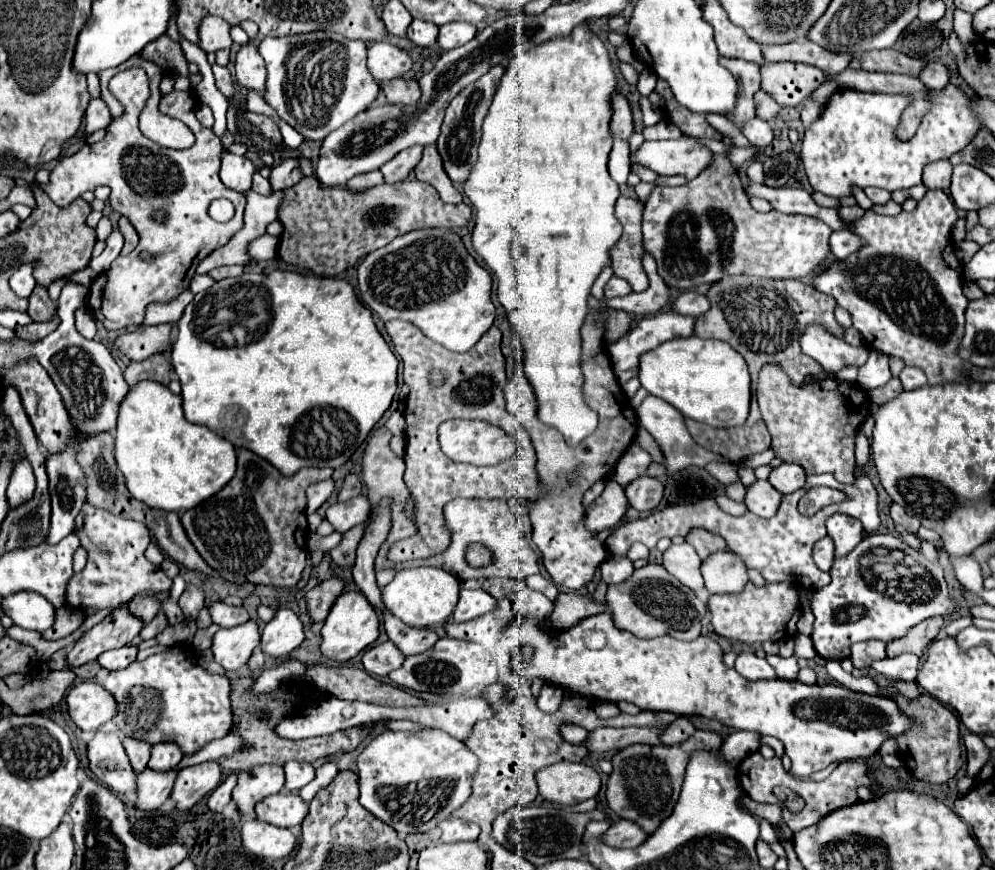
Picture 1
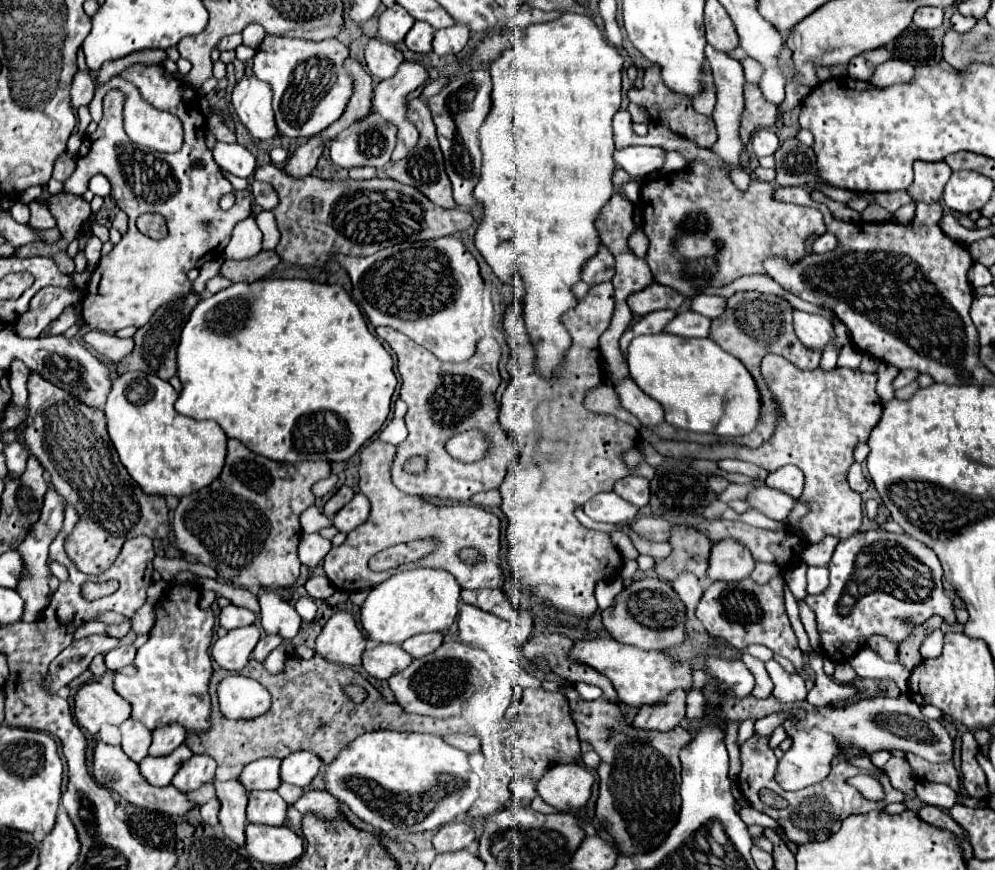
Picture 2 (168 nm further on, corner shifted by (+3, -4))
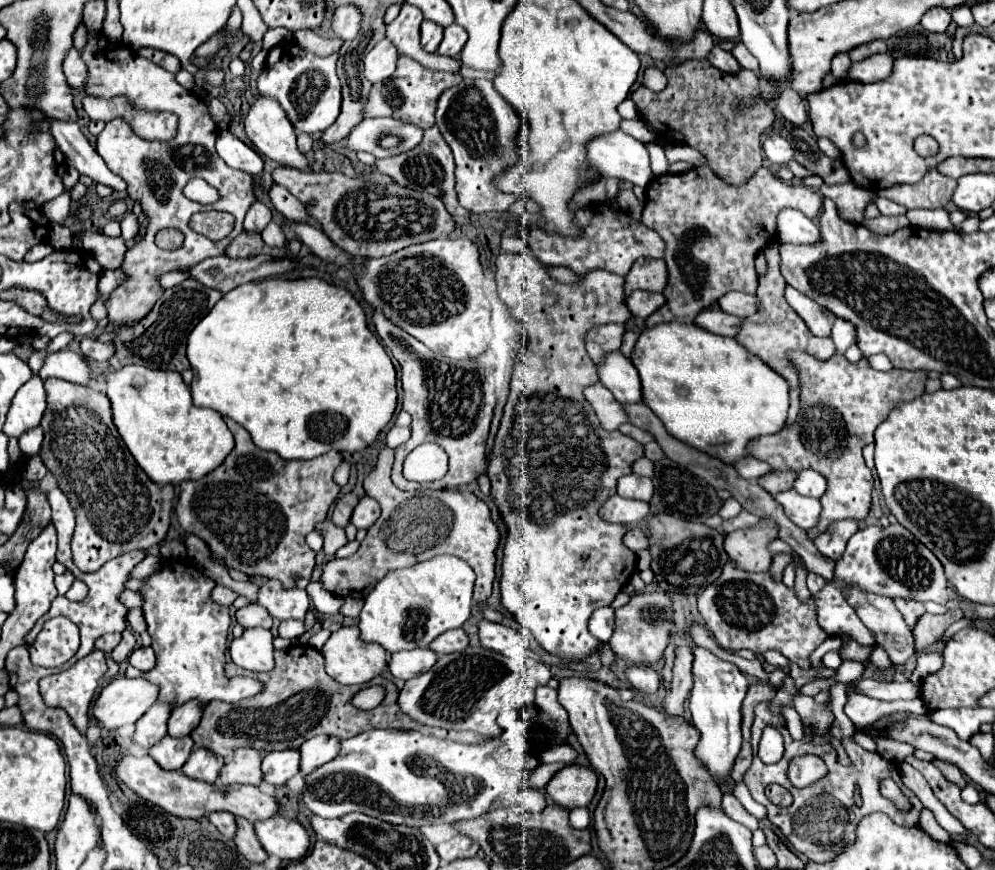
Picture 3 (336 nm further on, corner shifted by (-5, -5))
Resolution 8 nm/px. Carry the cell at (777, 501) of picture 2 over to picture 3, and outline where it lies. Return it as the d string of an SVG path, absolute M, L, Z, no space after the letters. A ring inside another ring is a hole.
M786 490L786 492L776 494L774 500L782 504L784 514L802 530L808 530L818 522L818 516L822 510L818 498L806 498L794 490Z

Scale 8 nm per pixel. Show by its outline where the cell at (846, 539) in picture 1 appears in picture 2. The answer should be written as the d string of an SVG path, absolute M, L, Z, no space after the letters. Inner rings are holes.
M768 353L762 359L762 375L766 377L768 387L780 403L784 415L778 421L774 437L770 437L770 441L766 441L758 449L750 449L728 441L714 445L662 441L648 433L646 427L640 429L642 439L650 441L654 449L666 457L694 457L710 461L742 459L760 465L770 473L784 463L798 465L806 475L806 487L800 499L808 503L808 495L812 495L810 511L800 519L800 529L806 541L816 543L826 535L834 535L840 539L850 537L860 529L862 523L862 499L860 493L848 487L846 475L850 465L854 463L854 447L858 443L868 441L870 431L882 417L882 401L876 395L876 373L862 373L860 369L848 367L834 367L830 371L806 371L798 369L782 355Z

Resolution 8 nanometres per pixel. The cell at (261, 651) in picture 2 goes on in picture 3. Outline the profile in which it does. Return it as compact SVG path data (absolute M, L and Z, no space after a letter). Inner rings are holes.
M286 620L286 622L280 622L278 626L278 636L280 638L298 638L300 634L304 632L304 622L298 622L298 620Z

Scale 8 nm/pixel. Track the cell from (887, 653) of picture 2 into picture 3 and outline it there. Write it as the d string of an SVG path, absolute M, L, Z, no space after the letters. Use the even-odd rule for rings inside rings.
M896 598L894 604L896 604L896 608L904 614L902 618L904 618L906 624L910 626L910 630L914 628L914 624L918 622L918 618L926 612L924 606L922 606L920 602L914 602L914 600L902 600L902 598Z

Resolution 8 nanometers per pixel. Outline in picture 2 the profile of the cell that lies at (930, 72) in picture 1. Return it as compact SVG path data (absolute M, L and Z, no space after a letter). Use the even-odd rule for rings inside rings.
M890 59L890 61L884 61L882 65L878 65L870 83L876 85L876 87L890 87L890 85L896 85L896 83L906 83L912 77L914 77L912 65L908 65L906 61Z

